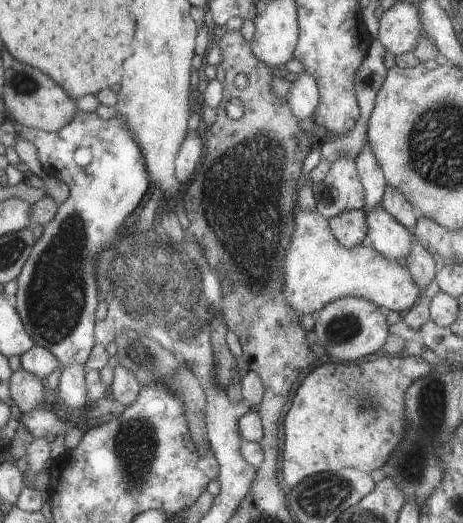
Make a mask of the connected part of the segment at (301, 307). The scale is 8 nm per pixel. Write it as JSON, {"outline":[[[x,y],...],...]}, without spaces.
{"outline":[[[297,209],[295,231],[286,249],[284,259],[285,303],[297,314],[313,315],[329,302],[344,297],[360,297],[386,312],[399,314],[414,307],[420,298],[420,289],[403,262],[393,263],[379,255],[370,244],[345,249],[332,234],[328,219],[317,210]]]}

